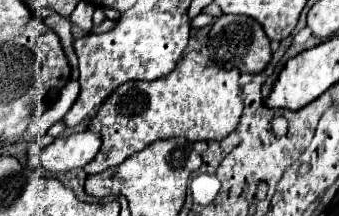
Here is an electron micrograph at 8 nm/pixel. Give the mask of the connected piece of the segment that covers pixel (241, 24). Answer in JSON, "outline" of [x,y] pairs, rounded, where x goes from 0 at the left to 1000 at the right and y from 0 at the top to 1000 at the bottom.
{"outline":[[[652,74],[628,102],[628,130],[617,148],[611,231],[622,250],[622,278],[646,296],[652,315],[699,315],[705,333],[764,343],[799,278],[799,222],[794,176],[776,148],[770,111],[729,83],[729,74]]]}

